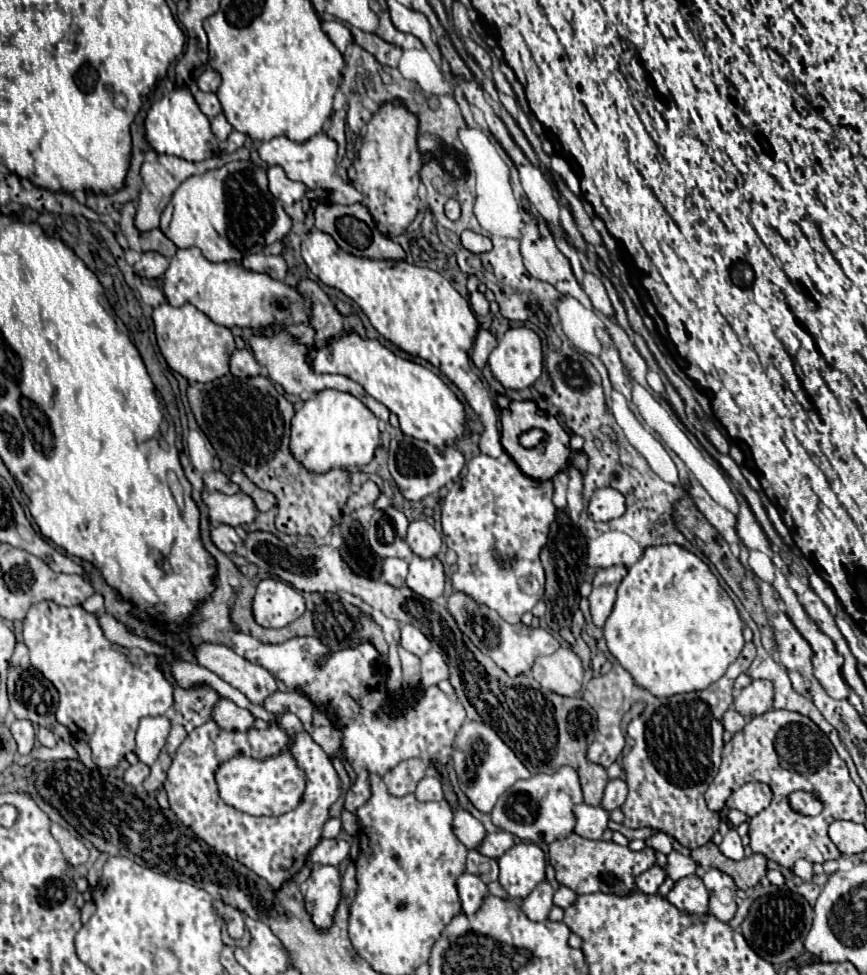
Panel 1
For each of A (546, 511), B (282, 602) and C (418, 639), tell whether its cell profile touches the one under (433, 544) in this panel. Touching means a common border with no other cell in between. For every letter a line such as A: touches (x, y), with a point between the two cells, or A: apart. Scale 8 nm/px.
A: touches (442, 539)
B: apart
C: apart

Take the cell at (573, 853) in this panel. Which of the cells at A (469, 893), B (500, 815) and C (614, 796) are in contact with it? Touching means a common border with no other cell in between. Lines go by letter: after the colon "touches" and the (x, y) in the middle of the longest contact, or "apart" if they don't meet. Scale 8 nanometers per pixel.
A: apart
B: touches (559, 839)
C: apart

